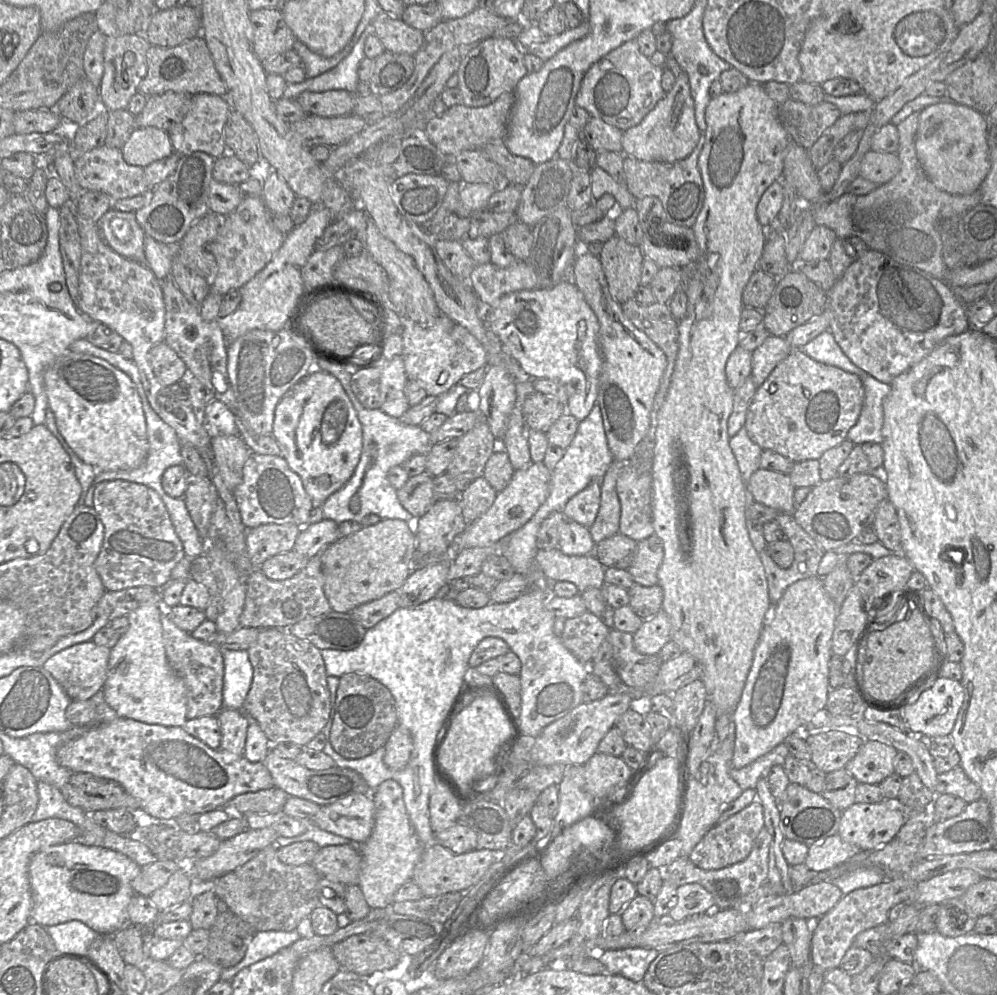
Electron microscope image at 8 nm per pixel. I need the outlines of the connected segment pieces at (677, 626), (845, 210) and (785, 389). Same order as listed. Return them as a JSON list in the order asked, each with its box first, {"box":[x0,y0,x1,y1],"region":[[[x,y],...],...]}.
[{"box":[652,82,791,716],"region":[[[750,82],[748,85],[746,85],[744,88],[733,92],[733,93],[722,93],[716,98],[713,98],[710,100],[708,106],[706,107],[705,111],[705,121],[706,121],[706,131],[705,131],[705,143],[702,148],[702,151],[699,155],[698,158],[698,168],[701,174],[701,178],[703,181],[704,185],[704,203],[703,207],[698,214],[696,221],[692,227],[695,240],[698,246],[698,257],[695,263],[690,267],[690,268],[676,268],[676,269],[687,269],[687,283],[685,287],[685,292],[687,294],[687,309],[686,309],[686,315],[684,318],[682,318],[680,321],[677,321],[677,328],[678,328],[678,343],[679,343],[679,349],[678,349],[678,354],[675,362],[675,367],[671,376],[671,381],[670,385],[667,391],[667,395],[665,398],[665,401],[660,408],[657,416],[657,426],[656,426],[656,434],[655,434],[655,447],[654,447],[654,459],[653,459],[653,464],[652,464],[652,512],[653,512],[653,526],[654,526],[654,532],[656,536],[658,536],[662,542],[663,542],[663,547],[664,547],[664,557],[662,560],[662,563],[658,569],[658,584],[662,587],[664,591],[664,598],[663,598],[663,603],[662,603],[662,611],[668,616],[670,623],[671,623],[671,640],[675,641],[683,650],[683,652],[686,652],[693,656],[701,665],[702,670],[703,670],[703,675],[702,675],[702,681],[705,685],[706,692],[707,692],[707,702],[710,702],[713,704],[713,706],[716,709],[716,713],[718,716],[725,714],[725,713],[733,713],[736,706],[738,705],[741,695],[743,692],[743,689],[746,684],[746,680],[750,671],[750,668],[753,663],[753,658],[754,658],[754,651],[755,647],[760,639],[761,632],[763,630],[764,625],[766,624],[771,612],[772,612],[772,603],[770,601],[769,597],[769,589],[768,589],[768,582],[767,582],[767,577],[765,573],[765,569],[763,566],[763,563],[760,558],[760,553],[758,553],[749,537],[749,532],[747,529],[747,524],[746,524],[746,509],[747,509],[747,483],[743,480],[737,461],[735,459],[735,456],[731,450],[731,447],[729,445],[730,437],[728,435],[728,419],[732,413],[733,410],[733,402],[734,402],[734,390],[730,388],[730,386],[727,383],[727,378],[726,378],[726,363],[731,355],[731,353],[736,349],[736,347],[739,345],[740,339],[742,337],[742,333],[740,331],[740,317],[741,317],[741,312],[742,309],[744,308],[743,302],[742,302],[742,293],[743,290],[748,283],[751,275],[753,272],[758,268],[758,262],[760,260],[760,257],[762,255],[762,251],[767,239],[767,230],[759,223],[757,219],[757,213],[756,213],[756,208],[757,204],[762,197],[763,193],[766,191],[766,189],[774,182],[779,181],[782,179],[782,171],[783,171],[783,159],[785,155],[785,150],[788,146],[788,144],[791,142],[791,139],[781,123],[778,120],[777,117],[777,104],[766,94],[763,85],[758,84],[758,83],[752,83]]]},{"box":[811,112,981,281],"region":[[[920,112],[912,113],[897,125],[899,148],[896,154],[900,160],[900,170],[890,181],[866,195],[845,193],[827,205],[811,206],[815,207],[814,222],[816,226],[825,226],[833,230],[838,238],[860,238],[870,250],[879,251],[901,264],[919,268],[941,281],[947,281],[949,268],[942,257],[942,241],[936,230],[936,222],[941,218],[951,217],[975,207],[981,203],[981,194],[979,189],[971,194],[950,194],[938,189],[927,177],[917,158],[915,148],[919,114]]]},{"box":[744,349,864,463],"region":[[[793,349],[791,353],[774,368],[768,378],[763,382],[763,384],[757,388],[757,391],[752,397],[748,407],[744,427],[751,441],[757,444],[762,450],[770,450],[776,452],[788,458],[793,463],[799,463],[806,460],[819,460],[824,452],[838,446],[845,439],[847,439],[848,431],[857,423],[860,412],[862,410],[863,402],[864,387],[859,376],[844,371],[838,367],[817,362],[807,356],[800,349]]]}]

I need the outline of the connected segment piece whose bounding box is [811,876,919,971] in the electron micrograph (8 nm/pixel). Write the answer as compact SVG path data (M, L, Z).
M890 876L884 882L845 894L825 915L813 922L811 962L823 971L838 968L845 953L861 932L889 922L889 912L896 904L909 903L919 882L904 876Z

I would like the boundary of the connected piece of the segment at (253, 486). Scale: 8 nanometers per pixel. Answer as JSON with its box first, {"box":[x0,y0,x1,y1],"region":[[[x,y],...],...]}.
{"box":[233,453,314,529],"region":[[[250,453],[243,467],[243,480],[233,490],[242,523],[252,529],[264,524],[295,524],[299,527],[306,526],[309,515],[314,505],[307,494],[301,478],[293,472],[286,459],[282,456],[261,455]]]}

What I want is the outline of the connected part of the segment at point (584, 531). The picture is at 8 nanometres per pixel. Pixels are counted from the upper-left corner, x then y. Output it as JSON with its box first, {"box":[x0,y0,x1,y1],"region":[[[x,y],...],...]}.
{"box":[558,519,595,555],"region":[[[567,519],[560,525],[558,549],[564,554],[589,555],[594,553],[595,547],[589,528]]]}

